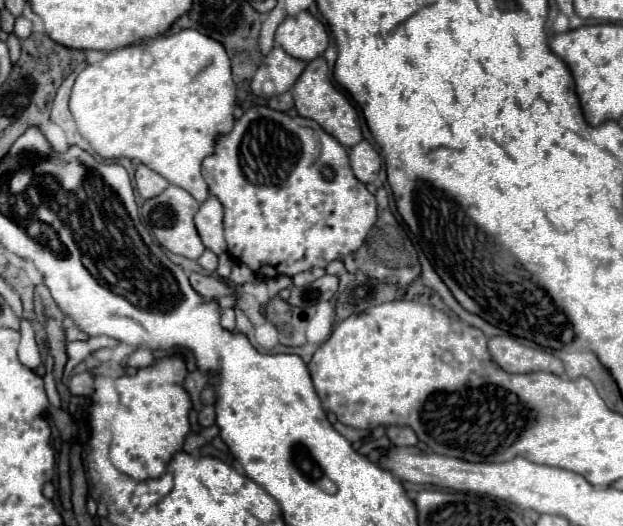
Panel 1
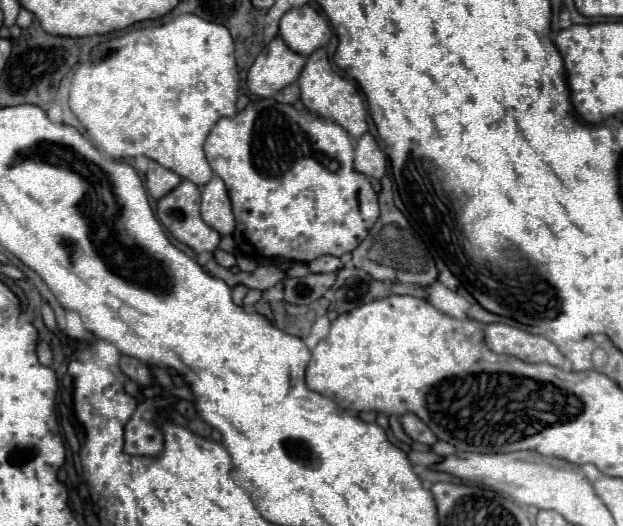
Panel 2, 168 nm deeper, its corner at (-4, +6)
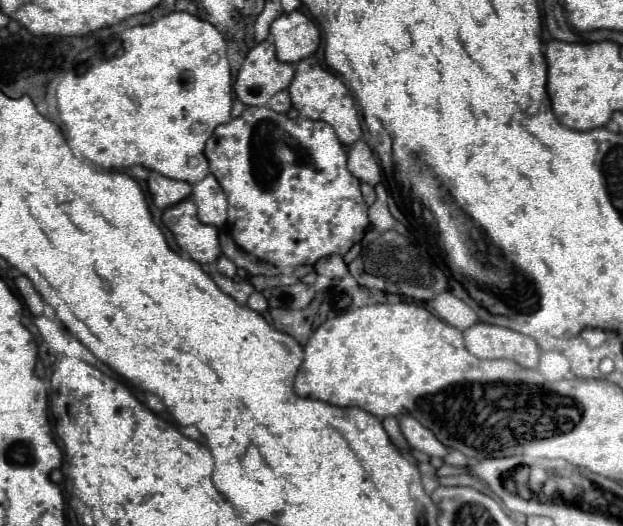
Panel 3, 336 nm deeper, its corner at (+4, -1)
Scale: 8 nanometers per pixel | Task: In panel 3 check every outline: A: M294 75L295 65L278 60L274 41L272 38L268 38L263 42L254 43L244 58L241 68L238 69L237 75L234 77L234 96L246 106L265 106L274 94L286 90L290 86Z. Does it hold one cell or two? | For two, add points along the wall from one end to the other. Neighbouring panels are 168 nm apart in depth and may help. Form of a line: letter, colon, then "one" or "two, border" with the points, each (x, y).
A: one

